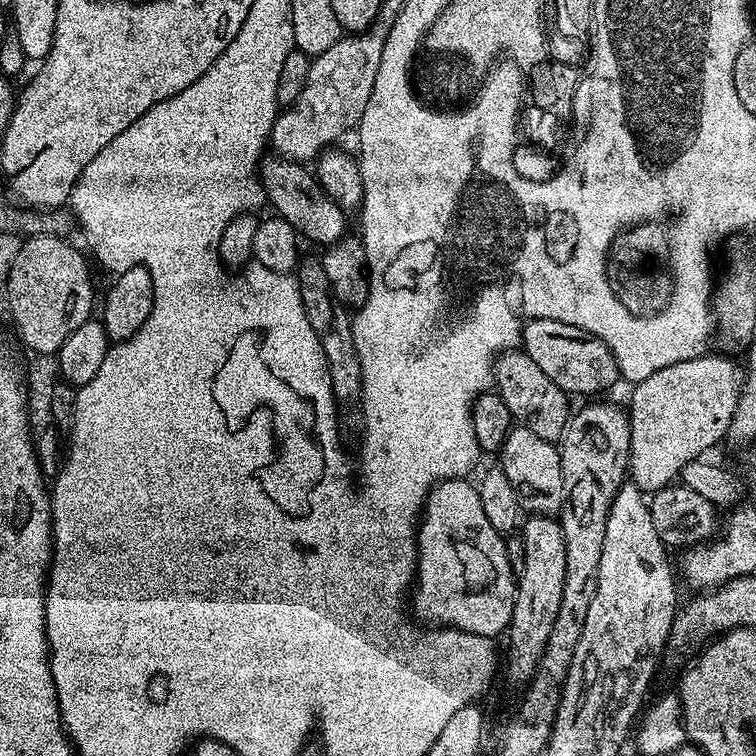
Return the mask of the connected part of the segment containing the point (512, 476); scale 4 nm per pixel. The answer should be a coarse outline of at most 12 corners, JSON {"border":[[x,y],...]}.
{"border":[[514,426],[498,467],[525,513],[564,507],[560,449]]}

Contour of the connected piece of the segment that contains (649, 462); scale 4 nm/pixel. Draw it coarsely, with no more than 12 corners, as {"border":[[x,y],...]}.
{"border":[[674,362],[632,392],[628,467],[651,494],[728,434],[745,369]]}

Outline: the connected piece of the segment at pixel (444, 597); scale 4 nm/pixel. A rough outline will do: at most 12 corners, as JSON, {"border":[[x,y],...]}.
{"border":[[463,479],[429,491],[410,608],[496,638],[517,577]]}

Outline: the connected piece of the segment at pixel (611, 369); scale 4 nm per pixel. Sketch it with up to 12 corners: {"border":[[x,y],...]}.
{"border":[[543,314],[523,323],[527,356],[569,396],[621,377],[605,343]]}

